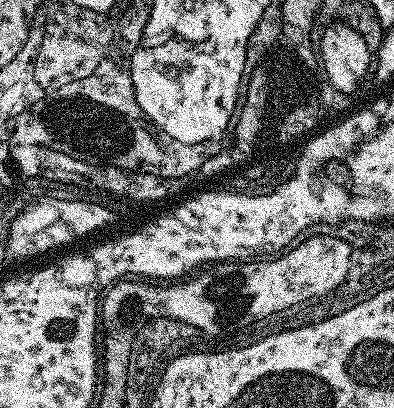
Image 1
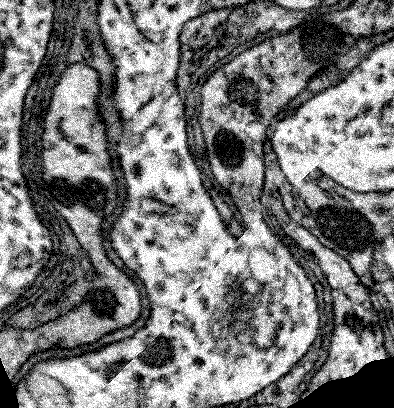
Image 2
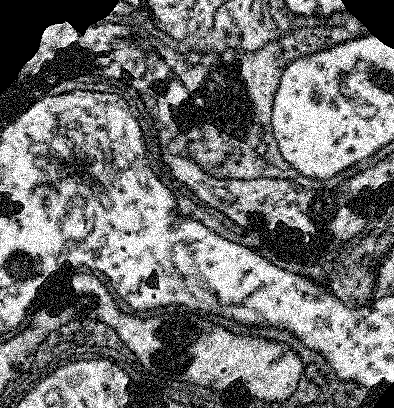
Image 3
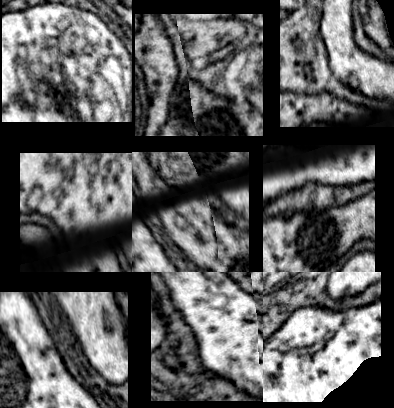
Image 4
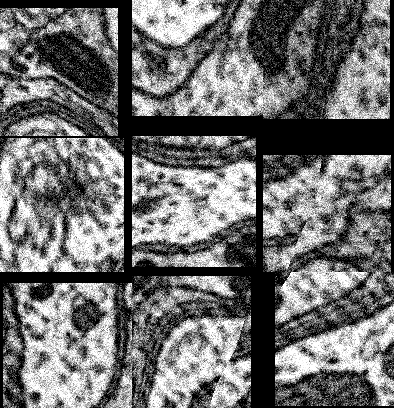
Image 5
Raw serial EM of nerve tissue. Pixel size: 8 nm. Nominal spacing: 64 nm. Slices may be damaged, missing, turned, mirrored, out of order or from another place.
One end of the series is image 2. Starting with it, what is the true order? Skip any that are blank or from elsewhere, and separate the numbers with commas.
2, 4, 3, 1, 5

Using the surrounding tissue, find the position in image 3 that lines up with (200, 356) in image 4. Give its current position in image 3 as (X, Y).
(331, 378)

